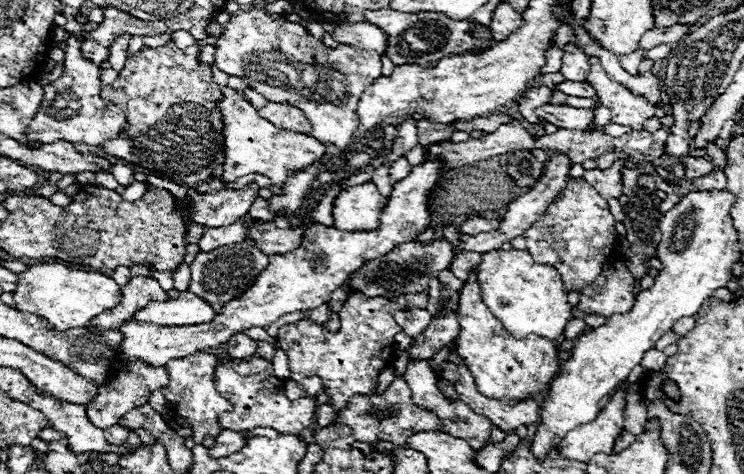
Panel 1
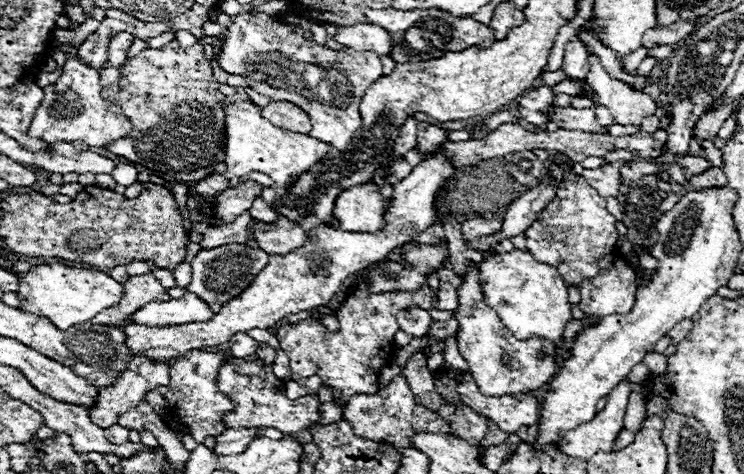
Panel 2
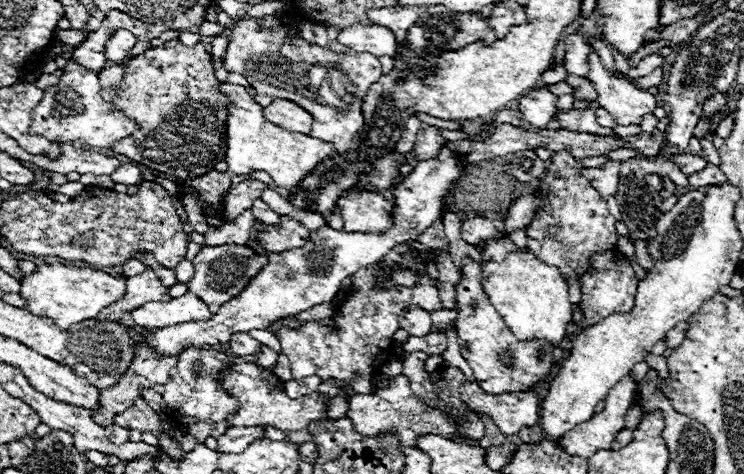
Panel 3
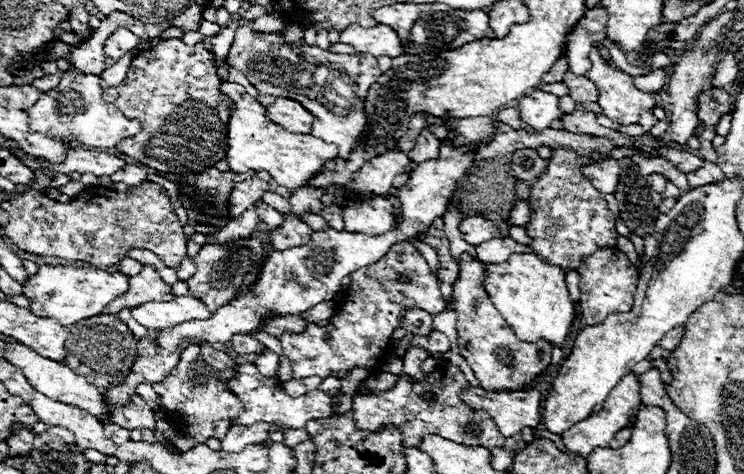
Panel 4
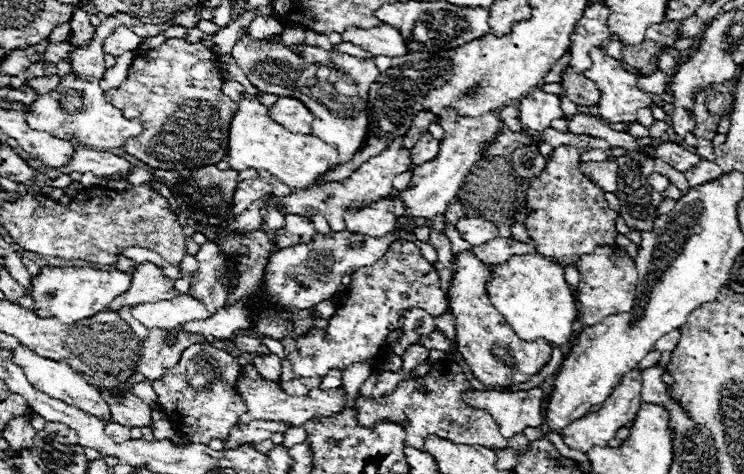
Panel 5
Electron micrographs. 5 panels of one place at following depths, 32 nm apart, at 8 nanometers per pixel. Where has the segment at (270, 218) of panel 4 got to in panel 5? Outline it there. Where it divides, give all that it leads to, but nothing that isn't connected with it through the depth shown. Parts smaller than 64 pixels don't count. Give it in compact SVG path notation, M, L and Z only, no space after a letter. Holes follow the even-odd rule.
M264 206L264 208L260 208L260 216L264 218L264 224L266 224L268 230L280 230L280 228L284 228L284 214L278 212L276 208Z

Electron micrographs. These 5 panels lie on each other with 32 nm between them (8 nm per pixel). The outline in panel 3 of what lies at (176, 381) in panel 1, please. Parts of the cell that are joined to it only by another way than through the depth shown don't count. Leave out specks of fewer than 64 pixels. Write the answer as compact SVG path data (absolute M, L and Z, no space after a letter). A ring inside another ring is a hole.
M188 348L184 354L180 354L176 368L172 368L168 384L156 388L156 392L164 398L166 406L174 410L180 418L196 420L196 422L186 422L188 434L192 434L196 442L204 442L208 436L214 436L214 438L222 436L228 428L226 416L234 414L238 408L238 400L234 400L232 396L220 390L220 370L228 364L230 360L222 352Z

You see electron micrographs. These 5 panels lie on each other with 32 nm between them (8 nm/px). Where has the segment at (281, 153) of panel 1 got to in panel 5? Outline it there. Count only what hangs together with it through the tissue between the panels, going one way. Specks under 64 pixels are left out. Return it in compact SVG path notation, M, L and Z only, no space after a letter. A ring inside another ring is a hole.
M226 80L222 84L222 92L238 102L238 110L232 116L230 132L228 132L228 162L236 172L244 172L248 168L268 170L282 184L290 188L310 188L314 180L318 180L326 170L338 162L338 150L334 144L326 144L312 134L296 134L276 124L268 116L268 108L262 106L256 96L248 94L242 84Z

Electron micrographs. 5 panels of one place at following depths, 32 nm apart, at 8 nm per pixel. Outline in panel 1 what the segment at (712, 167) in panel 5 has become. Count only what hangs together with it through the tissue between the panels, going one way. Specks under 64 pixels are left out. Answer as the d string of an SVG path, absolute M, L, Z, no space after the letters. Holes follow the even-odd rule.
M714 170L710 176L704 176L704 178L696 178L694 180L694 186L696 190L726 190L726 176L722 170Z

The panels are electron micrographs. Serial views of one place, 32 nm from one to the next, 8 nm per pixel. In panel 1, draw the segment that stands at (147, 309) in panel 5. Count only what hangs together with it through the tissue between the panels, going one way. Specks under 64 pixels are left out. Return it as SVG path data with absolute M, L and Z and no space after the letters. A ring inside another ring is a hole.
M182 292L174 300L150 302L134 314L138 322L150 322L158 326L190 326L208 324L216 316L214 308L192 292Z

